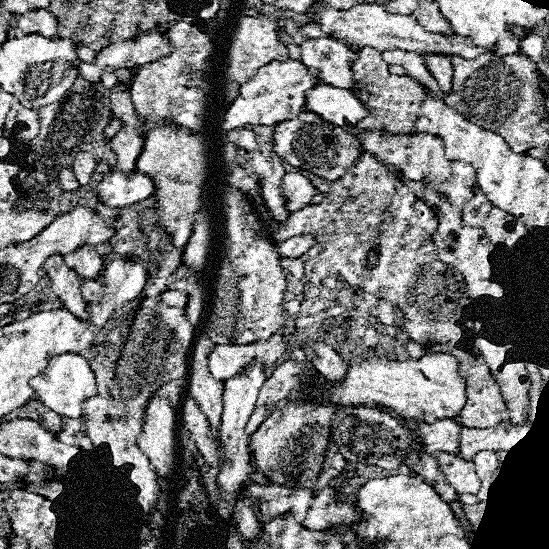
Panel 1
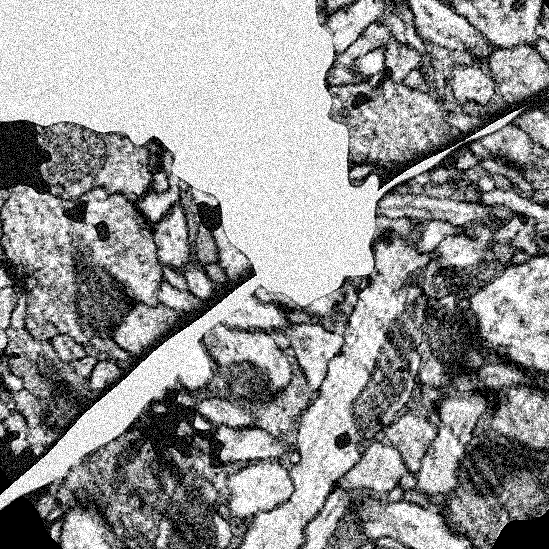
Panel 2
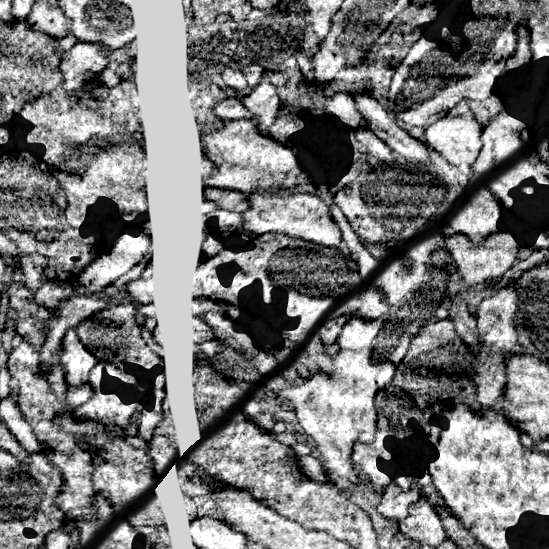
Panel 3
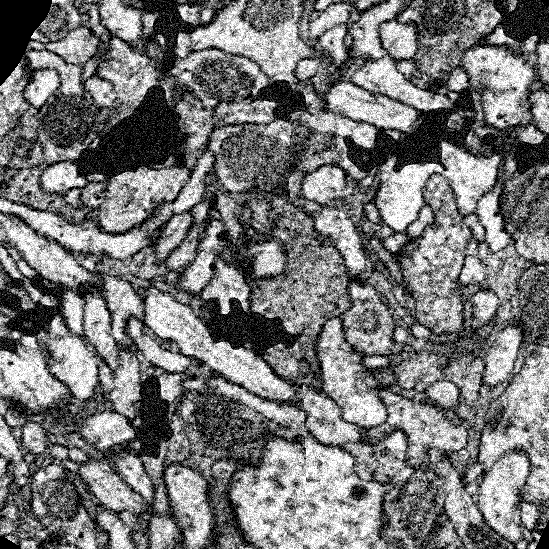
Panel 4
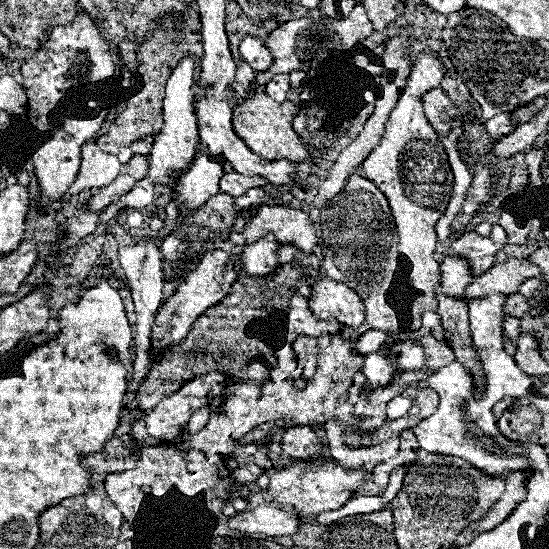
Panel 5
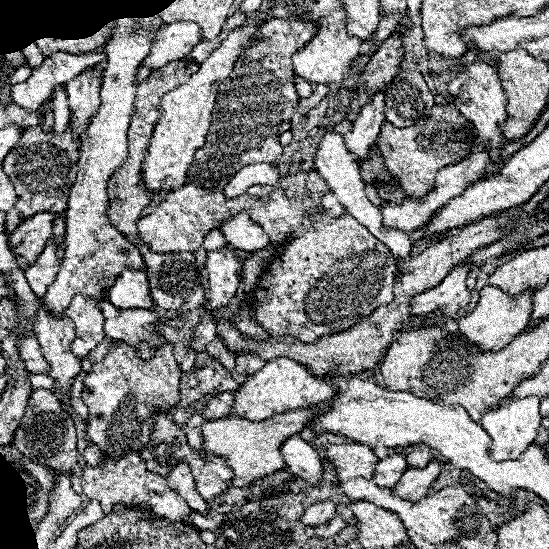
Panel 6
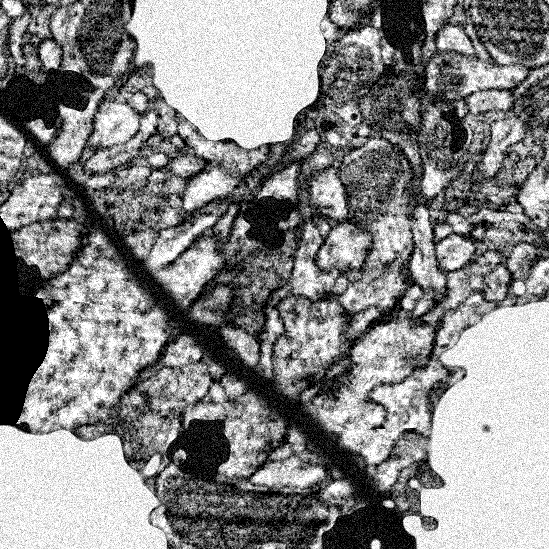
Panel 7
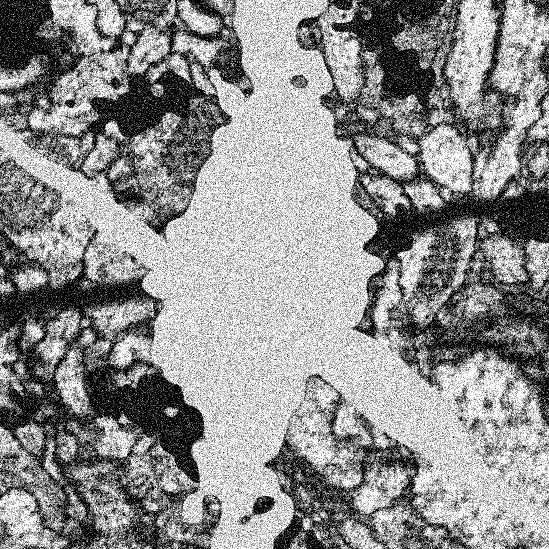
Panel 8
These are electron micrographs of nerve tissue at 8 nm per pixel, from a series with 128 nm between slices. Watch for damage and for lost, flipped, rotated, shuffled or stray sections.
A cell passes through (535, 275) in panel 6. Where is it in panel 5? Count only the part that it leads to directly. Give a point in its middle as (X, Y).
(1, 336)

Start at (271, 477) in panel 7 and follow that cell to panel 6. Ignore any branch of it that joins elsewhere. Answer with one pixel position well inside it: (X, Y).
(173, 43)

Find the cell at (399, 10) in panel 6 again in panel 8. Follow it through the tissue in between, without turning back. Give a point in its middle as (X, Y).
(421, 548)

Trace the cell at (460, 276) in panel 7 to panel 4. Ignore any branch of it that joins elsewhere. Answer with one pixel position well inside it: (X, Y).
(366, 42)

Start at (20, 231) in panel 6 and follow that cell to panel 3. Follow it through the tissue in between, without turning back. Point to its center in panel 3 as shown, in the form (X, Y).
(1, 437)

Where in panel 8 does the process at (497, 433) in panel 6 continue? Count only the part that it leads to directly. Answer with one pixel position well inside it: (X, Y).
(445, 156)

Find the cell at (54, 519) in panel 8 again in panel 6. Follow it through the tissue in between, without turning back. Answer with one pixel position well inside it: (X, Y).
(41, 167)

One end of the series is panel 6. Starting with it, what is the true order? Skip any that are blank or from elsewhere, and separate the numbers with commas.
6, 1, 3, 2, 8, 4, 5, 7

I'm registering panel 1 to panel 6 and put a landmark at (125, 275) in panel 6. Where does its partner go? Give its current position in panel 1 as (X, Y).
(350, 106)

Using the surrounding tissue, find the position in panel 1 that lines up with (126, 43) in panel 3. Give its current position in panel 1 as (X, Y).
(54, 102)

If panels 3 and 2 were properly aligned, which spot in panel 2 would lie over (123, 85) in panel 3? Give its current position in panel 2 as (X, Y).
(42, 298)

